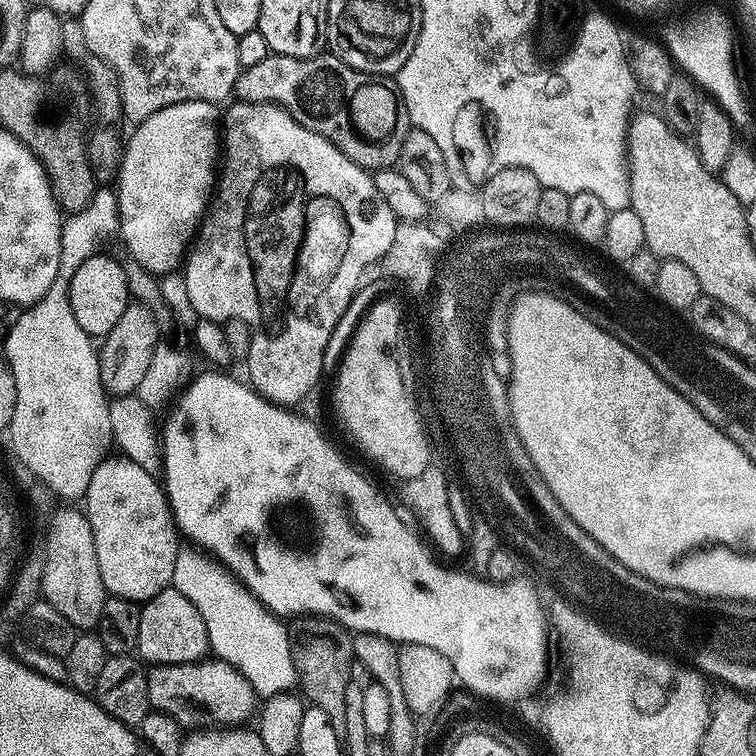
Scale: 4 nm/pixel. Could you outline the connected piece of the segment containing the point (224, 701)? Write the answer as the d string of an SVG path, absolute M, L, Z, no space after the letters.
M205 658L194 664L157 664L149 667L147 674L152 708L170 714L170 718L188 730L243 725L252 707L254 712L258 704L250 682L246 682L244 675L224 660Z

